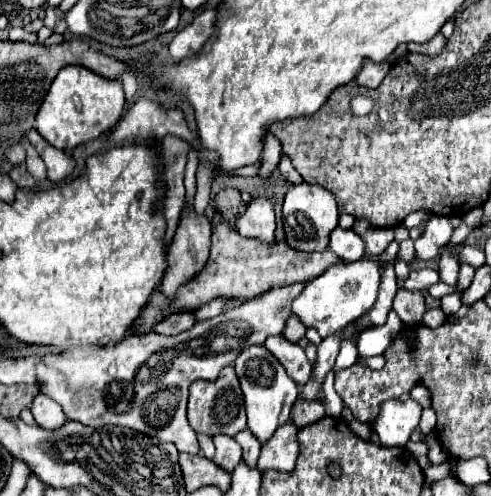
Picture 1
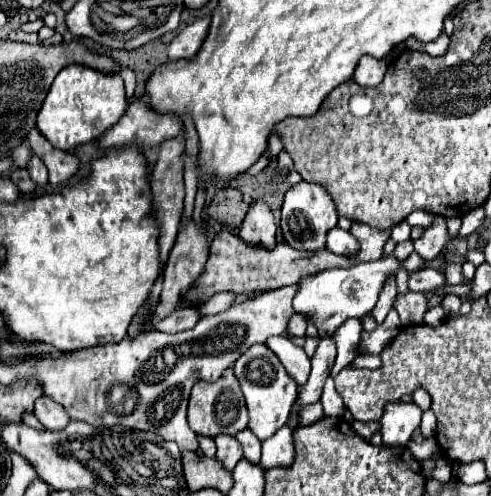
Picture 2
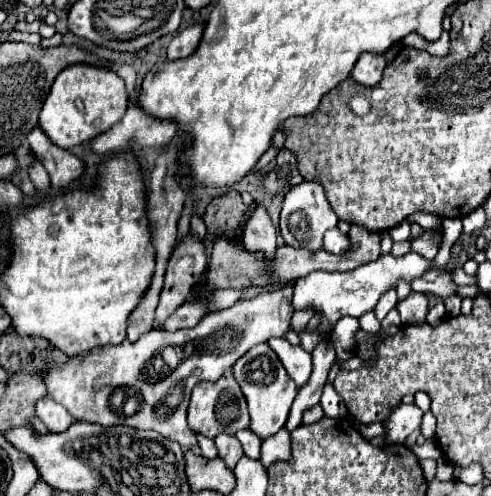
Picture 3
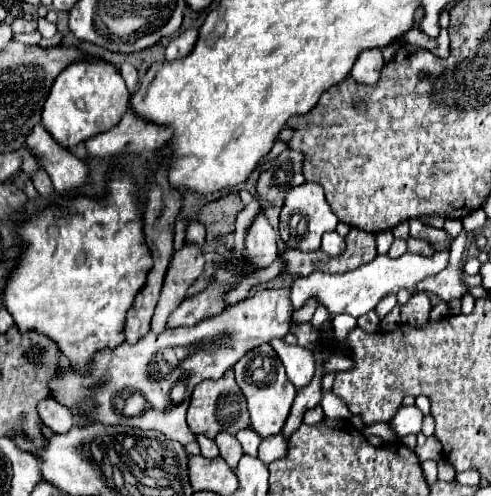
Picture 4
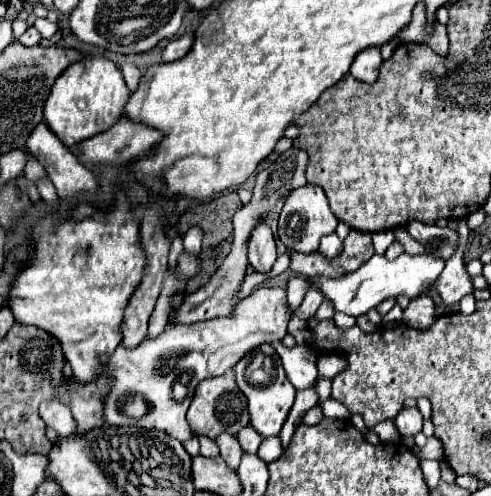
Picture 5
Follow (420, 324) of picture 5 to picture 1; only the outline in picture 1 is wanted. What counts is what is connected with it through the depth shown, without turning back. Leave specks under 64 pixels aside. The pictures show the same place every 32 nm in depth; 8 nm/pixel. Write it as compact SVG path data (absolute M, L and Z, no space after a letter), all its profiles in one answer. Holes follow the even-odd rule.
M398 290L394 300L394 312L404 324L420 324L426 312L424 296L420 290Z

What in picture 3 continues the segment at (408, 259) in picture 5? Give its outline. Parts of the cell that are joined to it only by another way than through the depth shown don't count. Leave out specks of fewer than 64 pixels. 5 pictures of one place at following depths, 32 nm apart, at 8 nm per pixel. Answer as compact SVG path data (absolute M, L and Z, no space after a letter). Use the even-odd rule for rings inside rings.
M444 218L442 226L444 228L443 244L434 260L424 260L416 252L410 252L410 254L406 254L402 258L394 258L394 256L388 254L388 256L380 256L374 262L360 264L358 268L346 270L346 272L338 272L338 270L334 270L334 272L312 272L310 276L300 278L294 284L294 298L292 298L294 310L312 308L314 312L322 314L318 332L320 332L320 336L332 334L332 330L334 330L334 326L336 326L336 322L340 318L344 318L344 316L360 318L362 314L374 310L374 306L380 300L380 296L388 288L396 286L400 278L404 278L406 282L412 282L414 278L422 276L426 270L432 270L432 268L442 270L442 268L446 268L446 264L450 262L451 247L462 234L462 222L459 218Z

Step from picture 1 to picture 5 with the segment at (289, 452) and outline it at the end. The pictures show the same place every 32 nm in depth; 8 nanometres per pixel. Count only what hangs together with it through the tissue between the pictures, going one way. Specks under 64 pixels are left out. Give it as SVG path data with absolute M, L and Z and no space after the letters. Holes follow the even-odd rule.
M280 436L264 438L262 444L260 444L260 448L258 448L258 456L260 456L266 464L270 464L270 462L276 460L276 458L280 458L282 454L284 454L284 448L282 448L282 444L280 444Z

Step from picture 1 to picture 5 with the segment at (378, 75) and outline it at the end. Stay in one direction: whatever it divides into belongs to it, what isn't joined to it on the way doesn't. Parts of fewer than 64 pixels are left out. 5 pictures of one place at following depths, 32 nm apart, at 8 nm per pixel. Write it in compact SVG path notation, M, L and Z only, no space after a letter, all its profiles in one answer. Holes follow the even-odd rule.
M366 48L366 50L362 50L362 52L356 56L356 60L354 60L352 68L350 68L350 74L352 74L356 80L360 80L360 82L372 84L372 82L376 82L376 78L378 78L378 68L380 68L380 64L382 64L380 48Z

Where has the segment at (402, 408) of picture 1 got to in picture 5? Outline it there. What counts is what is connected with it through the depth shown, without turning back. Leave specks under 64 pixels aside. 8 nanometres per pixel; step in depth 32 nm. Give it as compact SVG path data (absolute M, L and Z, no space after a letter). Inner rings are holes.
M404 408L398 412L398 416L394 418L394 426L400 432L400 436L414 436L422 430L422 414L420 410L414 408Z

